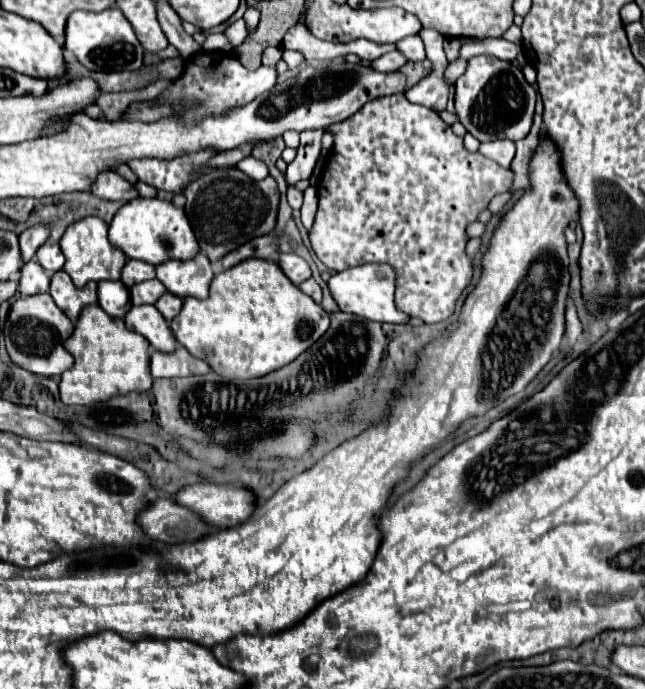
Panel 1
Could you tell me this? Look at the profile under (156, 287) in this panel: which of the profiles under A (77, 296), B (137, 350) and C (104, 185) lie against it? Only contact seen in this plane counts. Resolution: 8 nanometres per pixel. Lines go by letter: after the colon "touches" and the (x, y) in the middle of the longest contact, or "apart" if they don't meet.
A: apart
B: apart
C: apart

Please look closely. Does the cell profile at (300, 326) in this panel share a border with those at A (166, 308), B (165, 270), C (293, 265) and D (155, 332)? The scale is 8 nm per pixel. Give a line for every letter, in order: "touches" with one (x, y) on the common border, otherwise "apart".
A: touches (178, 312)
B: touches (208, 291)
C: touches (285, 275)
D: touches (172, 333)

